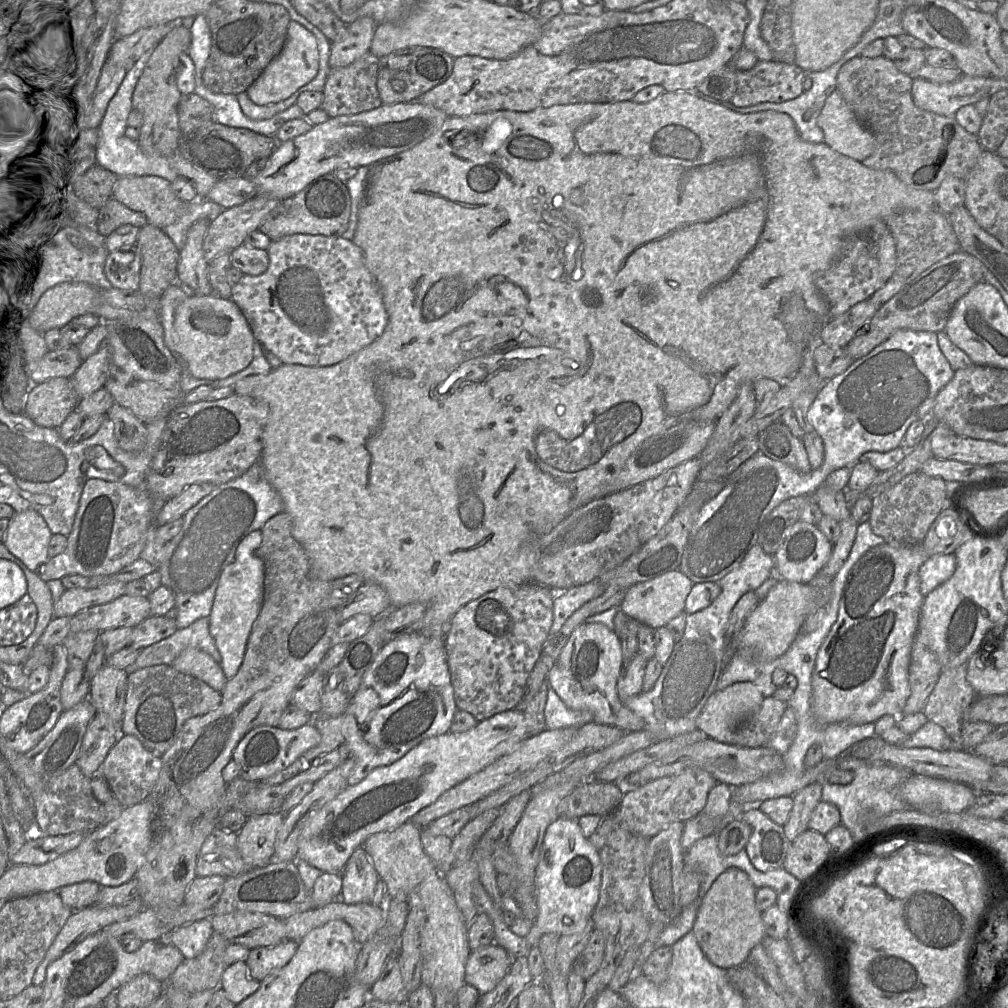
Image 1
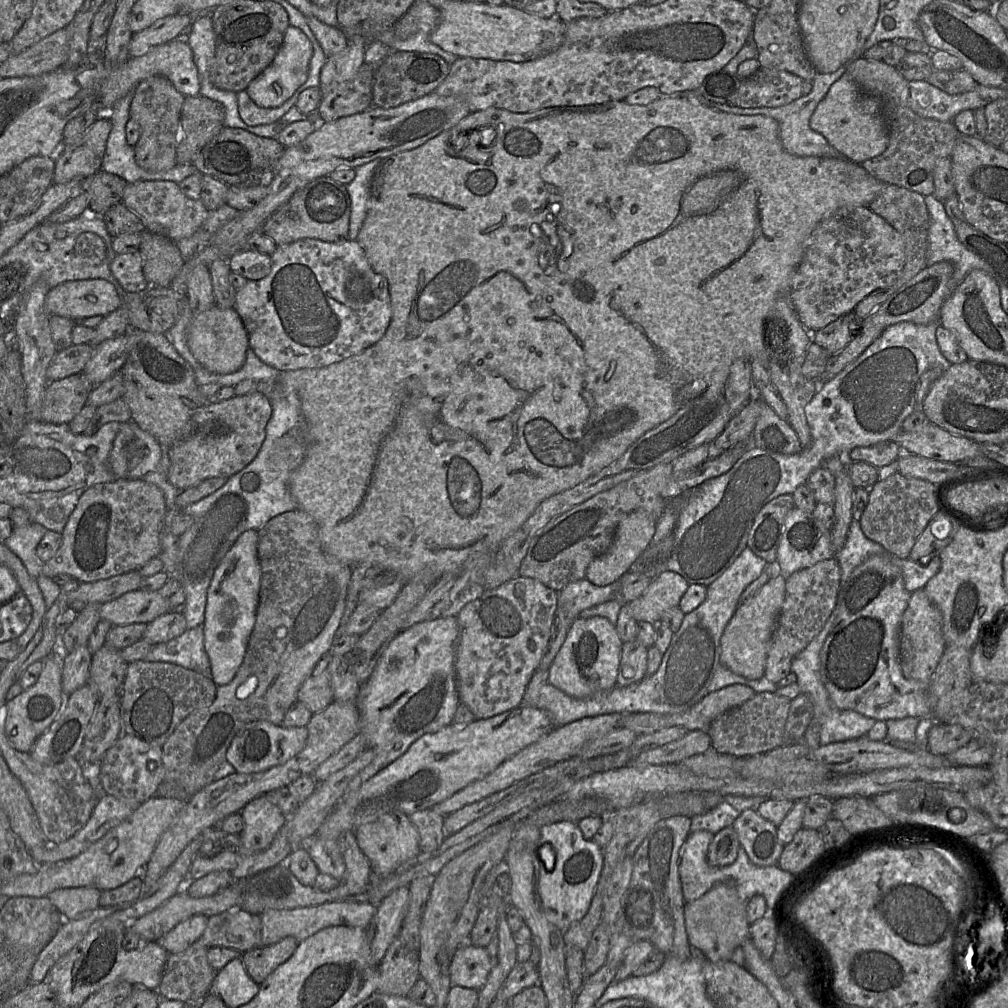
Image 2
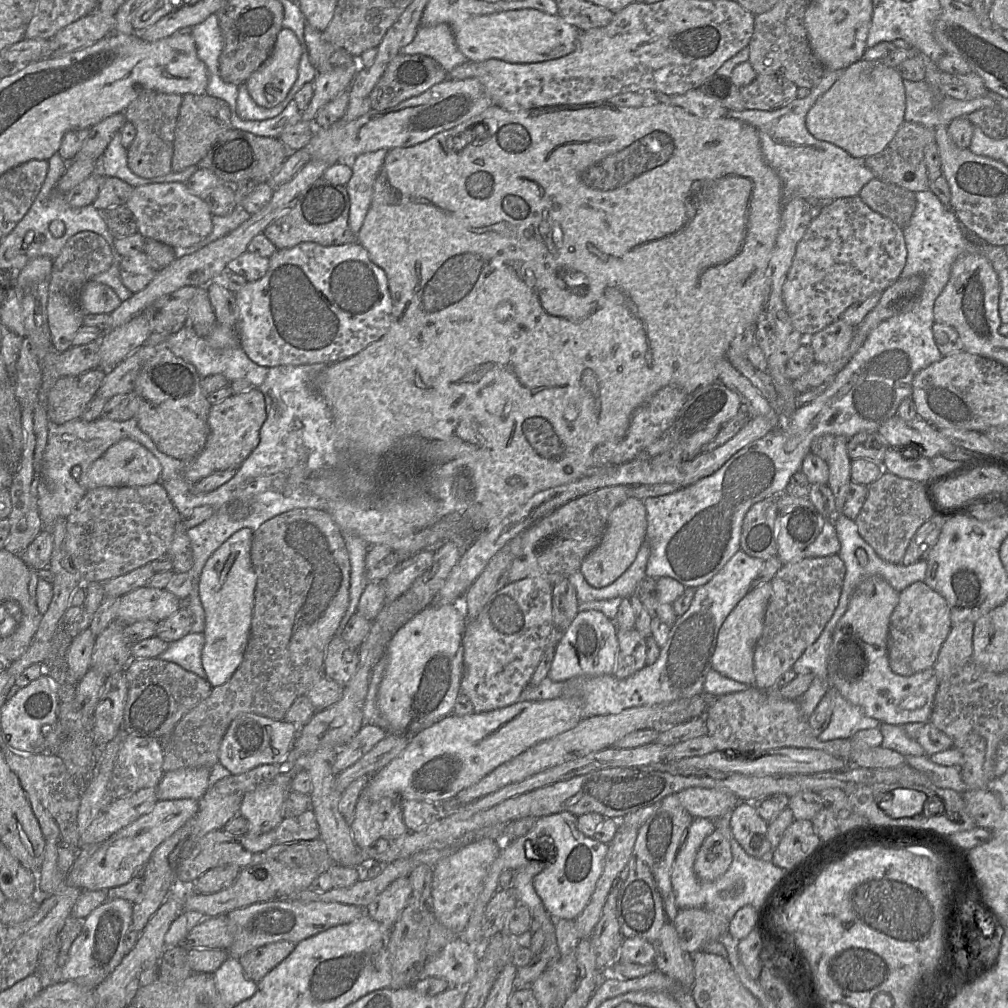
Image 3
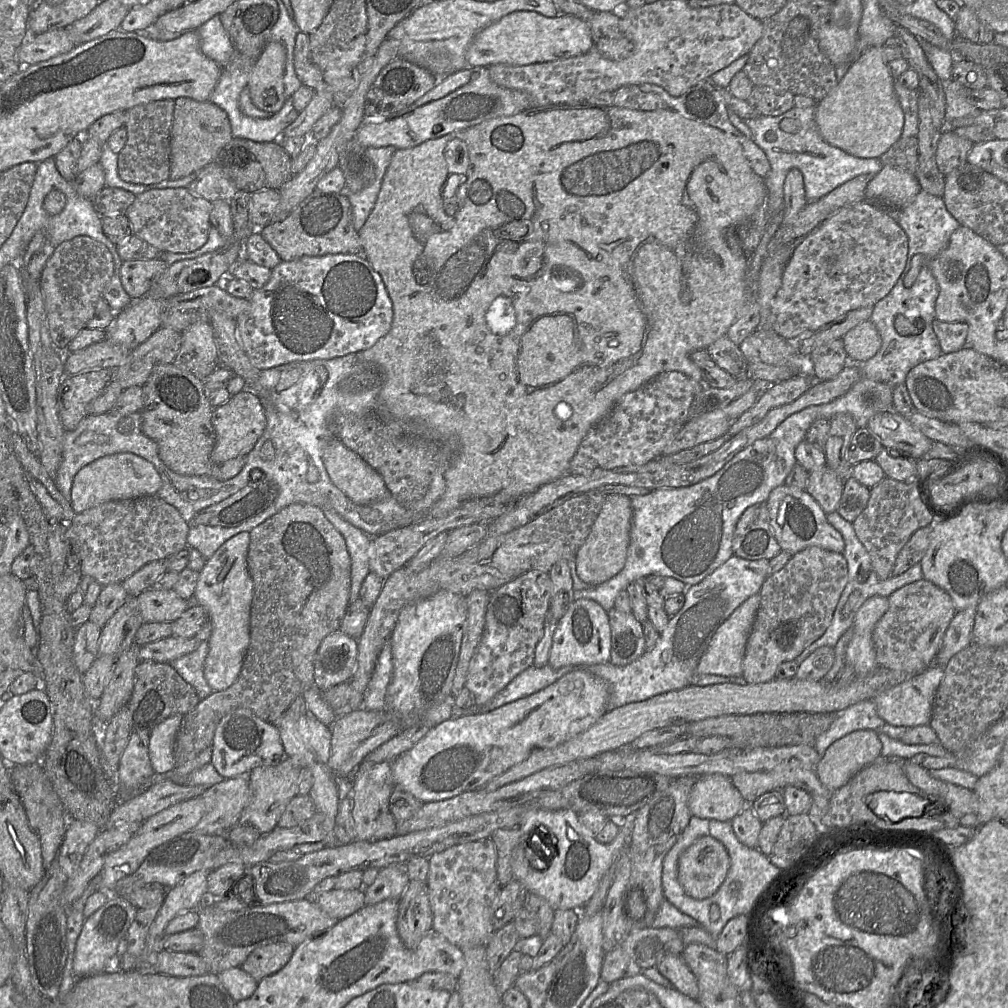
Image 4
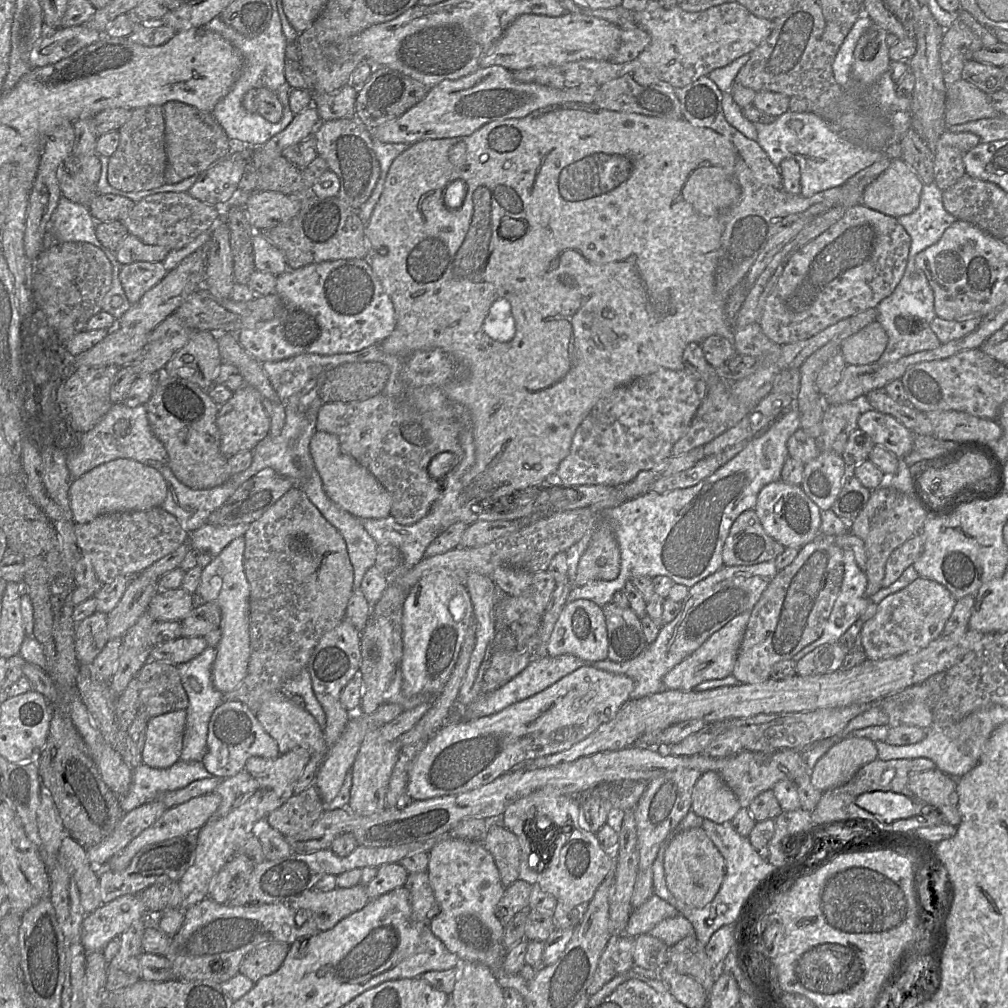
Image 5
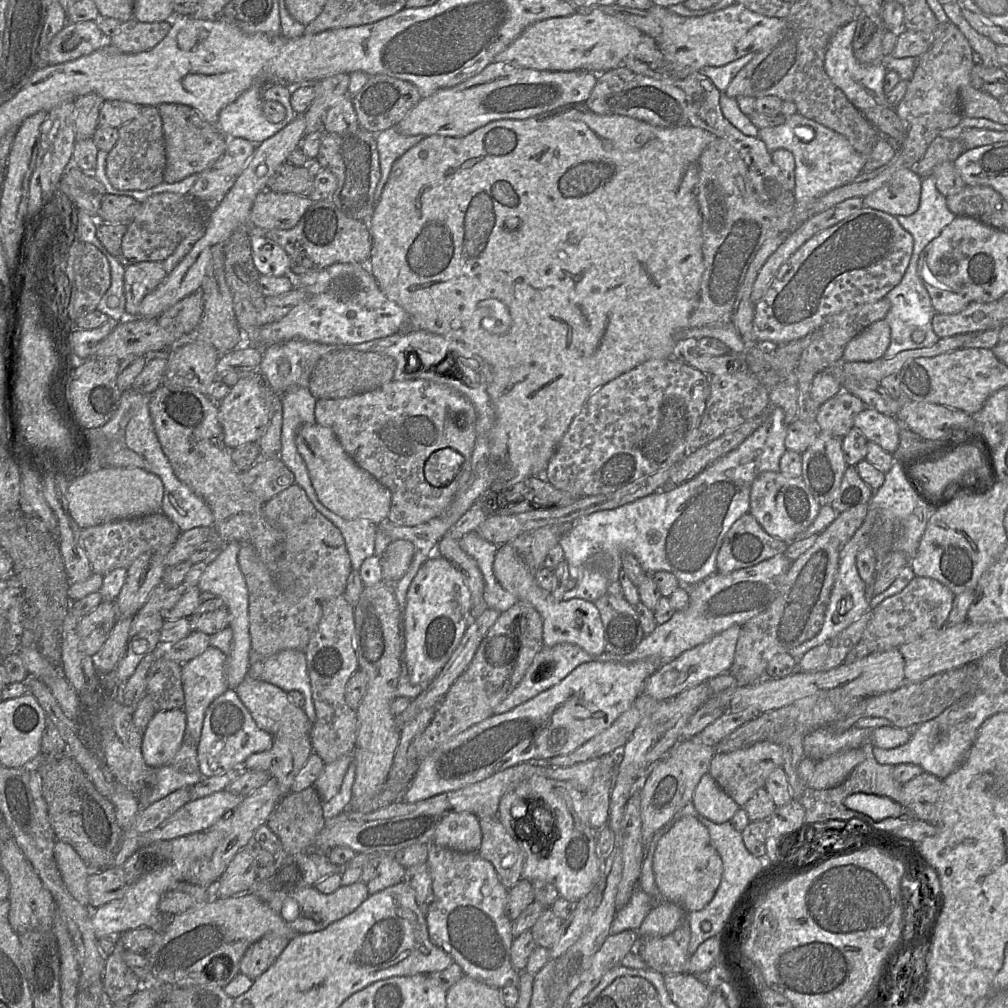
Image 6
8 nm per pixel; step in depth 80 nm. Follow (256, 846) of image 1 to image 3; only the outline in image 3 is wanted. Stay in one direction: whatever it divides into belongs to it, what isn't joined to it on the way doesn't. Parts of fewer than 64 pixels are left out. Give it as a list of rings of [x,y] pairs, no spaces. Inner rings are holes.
[[[282,775],[243,795],[239,814],[248,822],[246,835],[270,832],[283,820],[283,803],[293,776]]]

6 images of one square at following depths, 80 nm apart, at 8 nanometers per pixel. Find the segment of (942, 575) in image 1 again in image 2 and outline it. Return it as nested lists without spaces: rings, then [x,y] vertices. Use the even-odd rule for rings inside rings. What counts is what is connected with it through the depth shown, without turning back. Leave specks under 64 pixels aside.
[[[889,556],[888,558],[900,568],[905,588],[911,593],[924,588],[927,582],[939,572],[941,567],[939,556],[931,558],[926,564],[921,564],[909,558],[901,559],[895,556]]]

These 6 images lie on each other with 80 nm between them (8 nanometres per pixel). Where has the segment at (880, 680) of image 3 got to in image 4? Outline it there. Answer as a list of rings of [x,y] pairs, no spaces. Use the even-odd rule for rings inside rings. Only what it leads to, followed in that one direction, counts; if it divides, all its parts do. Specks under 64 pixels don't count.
[[[872,596],[856,612],[852,625],[852,639],[845,657],[845,662],[853,666],[856,678],[864,678],[879,667],[872,633],[888,608],[888,597]],[[933,664],[904,682],[881,692],[873,699],[878,715],[886,724],[897,727],[912,728],[930,724],[934,697],[944,674],[945,668]]]

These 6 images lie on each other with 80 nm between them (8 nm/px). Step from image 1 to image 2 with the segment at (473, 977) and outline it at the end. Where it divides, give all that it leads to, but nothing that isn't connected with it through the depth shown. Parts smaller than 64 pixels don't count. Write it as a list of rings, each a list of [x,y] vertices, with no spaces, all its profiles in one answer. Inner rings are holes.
[[[468,942],[461,945],[453,954],[449,974],[453,986],[461,986],[480,991],[492,968],[488,950]]]

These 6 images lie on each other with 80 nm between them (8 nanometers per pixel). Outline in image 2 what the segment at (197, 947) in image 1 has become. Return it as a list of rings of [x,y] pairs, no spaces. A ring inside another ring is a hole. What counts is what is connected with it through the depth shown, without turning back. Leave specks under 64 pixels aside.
[[[204,915],[192,916],[177,924],[159,943],[169,954],[183,952],[200,939],[207,921]]]

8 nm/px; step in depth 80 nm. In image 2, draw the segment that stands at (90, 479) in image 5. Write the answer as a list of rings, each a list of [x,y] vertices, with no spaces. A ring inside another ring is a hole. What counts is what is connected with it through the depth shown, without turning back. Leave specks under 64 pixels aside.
[[[132,420],[122,423],[108,457],[108,465],[119,479],[141,479],[159,469],[162,445]]]

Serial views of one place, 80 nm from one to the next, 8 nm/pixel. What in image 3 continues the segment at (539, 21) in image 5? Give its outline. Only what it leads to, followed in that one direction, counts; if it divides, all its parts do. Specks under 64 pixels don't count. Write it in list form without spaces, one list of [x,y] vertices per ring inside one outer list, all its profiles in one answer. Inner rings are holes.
[[[536,9],[510,10],[510,11],[504,11],[504,12],[488,14],[488,15],[472,16],[466,19],[465,21],[453,22],[451,25],[451,28],[453,30],[458,49],[467,57],[469,61],[482,62],[488,59],[498,59],[498,60],[503,60],[508,63],[518,63],[518,64],[537,63],[537,62],[553,60],[553,59],[557,59],[557,58],[566,56],[572,53],[577,48],[577,39],[578,39],[579,31],[584,31],[584,30],[579,30],[577,27],[566,22],[558,14],[549,15],[549,14],[546,14]]]

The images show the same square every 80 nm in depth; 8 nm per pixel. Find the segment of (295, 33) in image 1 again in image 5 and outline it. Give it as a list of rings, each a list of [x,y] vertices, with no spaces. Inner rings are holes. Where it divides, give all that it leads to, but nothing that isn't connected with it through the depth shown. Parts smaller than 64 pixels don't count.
[[[264,86],[249,90],[243,104],[249,112],[260,114],[271,123],[277,123],[282,118],[283,106],[277,94]]]

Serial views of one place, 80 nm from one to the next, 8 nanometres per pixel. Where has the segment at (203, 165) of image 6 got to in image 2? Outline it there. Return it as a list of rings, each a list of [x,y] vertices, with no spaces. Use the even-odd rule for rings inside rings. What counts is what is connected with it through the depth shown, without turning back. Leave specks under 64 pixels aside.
[[[202,95],[186,96],[180,114],[177,164],[192,164],[196,154],[225,127],[221,103]]]

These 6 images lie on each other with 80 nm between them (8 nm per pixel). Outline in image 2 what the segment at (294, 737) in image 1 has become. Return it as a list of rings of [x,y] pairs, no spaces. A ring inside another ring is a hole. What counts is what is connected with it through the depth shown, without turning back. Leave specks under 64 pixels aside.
[[[264,720],[254,721],[247,724],[234,737],[226,752],[226,761],[240,774],[262,772],[282,765],[298,754],[303,749],[307,736],[306,726],[284,727]]]

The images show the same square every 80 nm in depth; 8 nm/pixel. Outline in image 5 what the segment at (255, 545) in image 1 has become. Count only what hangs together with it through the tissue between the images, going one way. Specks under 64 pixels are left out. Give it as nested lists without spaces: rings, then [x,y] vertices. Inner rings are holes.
[[[244,535],[230,542],[210,564],[204,567],[195,595],[206,603],[215,603],[221,611],[221,640],[212,666],[212,683],[226,693],[237,688],[245,678],[250,658],[250,585],[244,571]]]

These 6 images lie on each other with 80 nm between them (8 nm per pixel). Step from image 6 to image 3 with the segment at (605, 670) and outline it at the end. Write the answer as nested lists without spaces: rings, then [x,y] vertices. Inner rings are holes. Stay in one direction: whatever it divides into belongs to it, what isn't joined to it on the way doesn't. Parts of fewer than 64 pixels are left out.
[[[559,697],[541,701],[517,701],[486,712],[457,716],[450,714],[429,728],[410,737],[407,748],[368,780],[363,793],[372,800],[384,797],[442,804],[530,747],[575,727],[582,719],[579,697]]]

